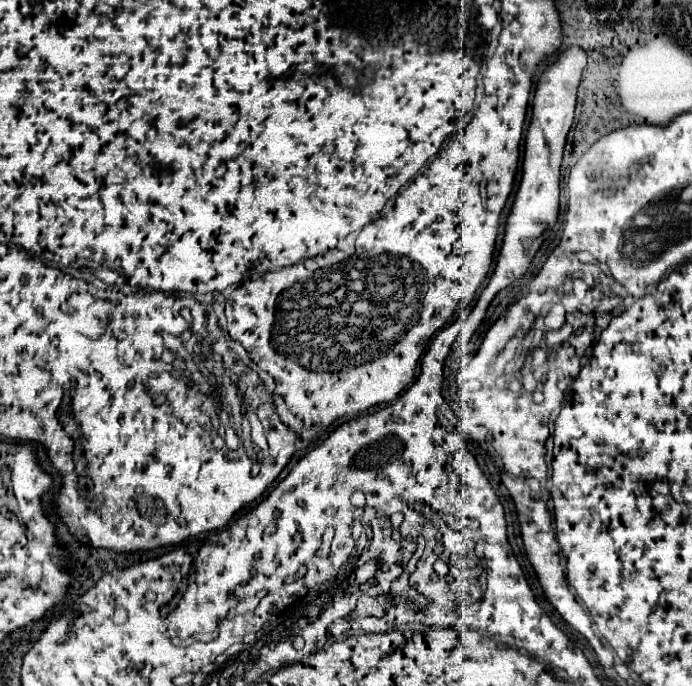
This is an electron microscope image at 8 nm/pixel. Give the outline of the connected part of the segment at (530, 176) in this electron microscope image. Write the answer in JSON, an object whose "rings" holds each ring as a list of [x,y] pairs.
{"rings":[[[572,46],[552,66],[548,66],[546,72],[540,76],[538,90],[534,94],[534,102],[532,102],[532,120],[530,120],[530,128],[528,128],[526,140],[524,140],[522,182],[516,192],[510,214],[506,218],[504,240],[502,240],[502,246],[498,252],[496,268],[494,268],[486,288],[478,296],[476,304],[480,304],[480,308],[488,308],[492,298],[500,290],[504,290],[514,280],[518,280],[526,274],[534,254],[538,252],[542,242],[548,238],[550,230],[554,228],[554,224],[558,220],[562,154],[564,154],[568,130],[572,126],[576,90],[578,90],[584,68],[586,68],[586,54],[578,46]]]}

